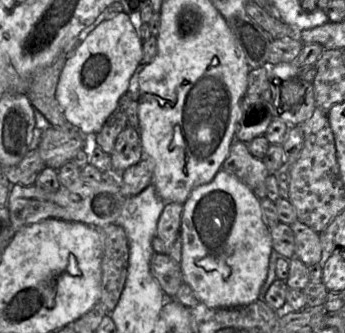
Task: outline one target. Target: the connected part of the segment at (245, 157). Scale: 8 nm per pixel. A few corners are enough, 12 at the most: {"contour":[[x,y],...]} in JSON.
{"contour":[[233,142],[222,169],[267,197],[270,172],[247,143]]}

